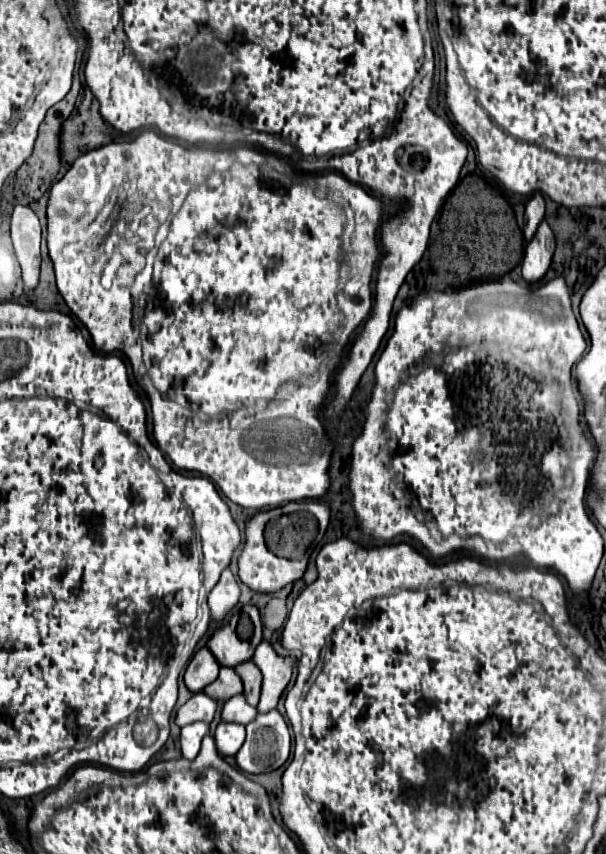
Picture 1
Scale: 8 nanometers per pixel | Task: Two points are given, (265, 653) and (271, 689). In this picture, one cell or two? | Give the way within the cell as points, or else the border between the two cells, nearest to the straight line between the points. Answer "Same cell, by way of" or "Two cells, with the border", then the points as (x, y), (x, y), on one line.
Same cell, by way of (270, 671)

